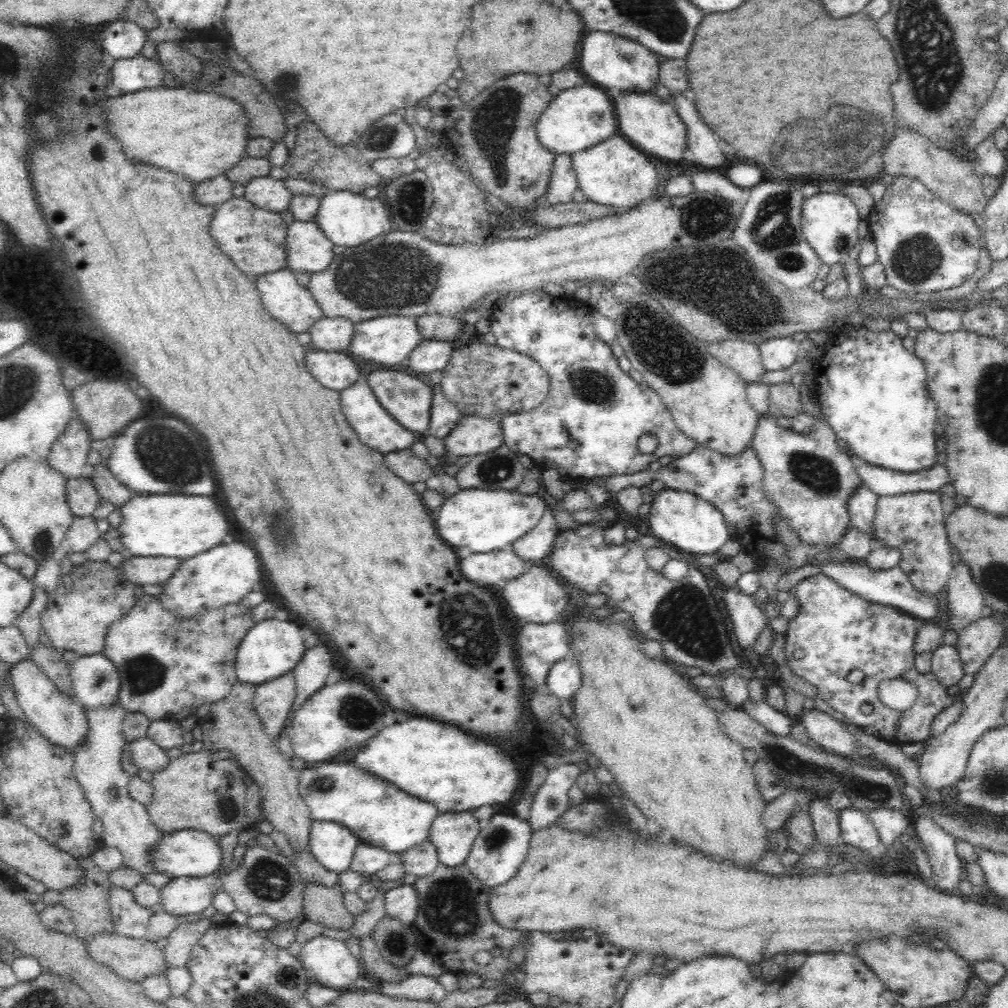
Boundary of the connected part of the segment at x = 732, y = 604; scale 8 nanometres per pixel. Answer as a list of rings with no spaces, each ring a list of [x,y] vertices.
[[[736,587],[730,588],[722,596],[722,602],[730,615],[732,630],[739,646],[750,649],[758,634],[768,624],[763,607],[755,602],[753,596],[739,592]]]

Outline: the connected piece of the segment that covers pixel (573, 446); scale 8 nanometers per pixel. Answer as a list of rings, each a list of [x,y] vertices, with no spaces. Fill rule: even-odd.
[[[540,289],[500,298],[492,309],[488,319],[497,344],[538,361],[549,376],[549,391],[540,406],[528,412],[507,414],[500,419],[503,444],[514,453],[527,455],[540,468],[556,469],[562,478],[583,480],[634,474],[648,469],[649,464],[658,461],[658,458],[670,456],[676,459],[696,448],[697,442],[677,428],[660,395],[650,389],[644,380],[638,384],[620,369],[610,347],[596,335],[587,303],[578,302],[573,296],[569,300],[558,300],[558,297],[551,297]],[[642,435],[658,439],[658,446],[651,454],[644,455],[636,446]]]

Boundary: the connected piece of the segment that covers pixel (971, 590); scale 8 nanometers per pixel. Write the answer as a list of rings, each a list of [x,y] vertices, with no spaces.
[[[964,562],[953,566],[947,586],[948,612],[943,626],[946,630],[960,632],[983,616],[986,605]]]

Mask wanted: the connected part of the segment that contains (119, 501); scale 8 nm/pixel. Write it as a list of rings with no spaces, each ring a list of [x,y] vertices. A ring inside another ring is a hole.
[[[98,464],[93,467],[92,473],[86,477],[93,482],[97,494],[115,507],[124,505],[133,495],[137,493],[126,488],[122,482],[111,474],[108,468]]]

